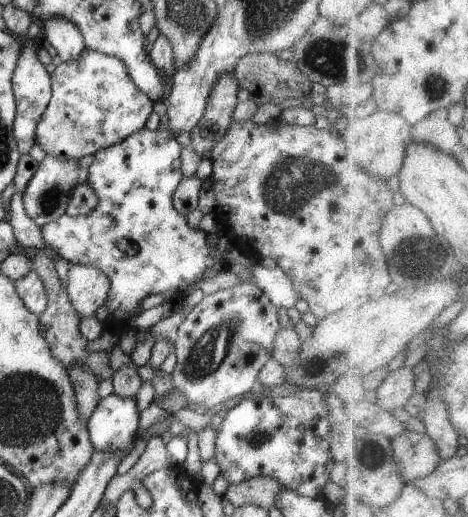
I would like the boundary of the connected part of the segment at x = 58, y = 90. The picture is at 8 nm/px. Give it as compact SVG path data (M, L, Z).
M90 48L67 62L62 62L52 73L51 98L36 124L34 141L46 152L46 157L79 160L94 155L105 147L126 139L132 132L142 129L152 113L153 101L132 81L126 65L116 56L109 56Z

